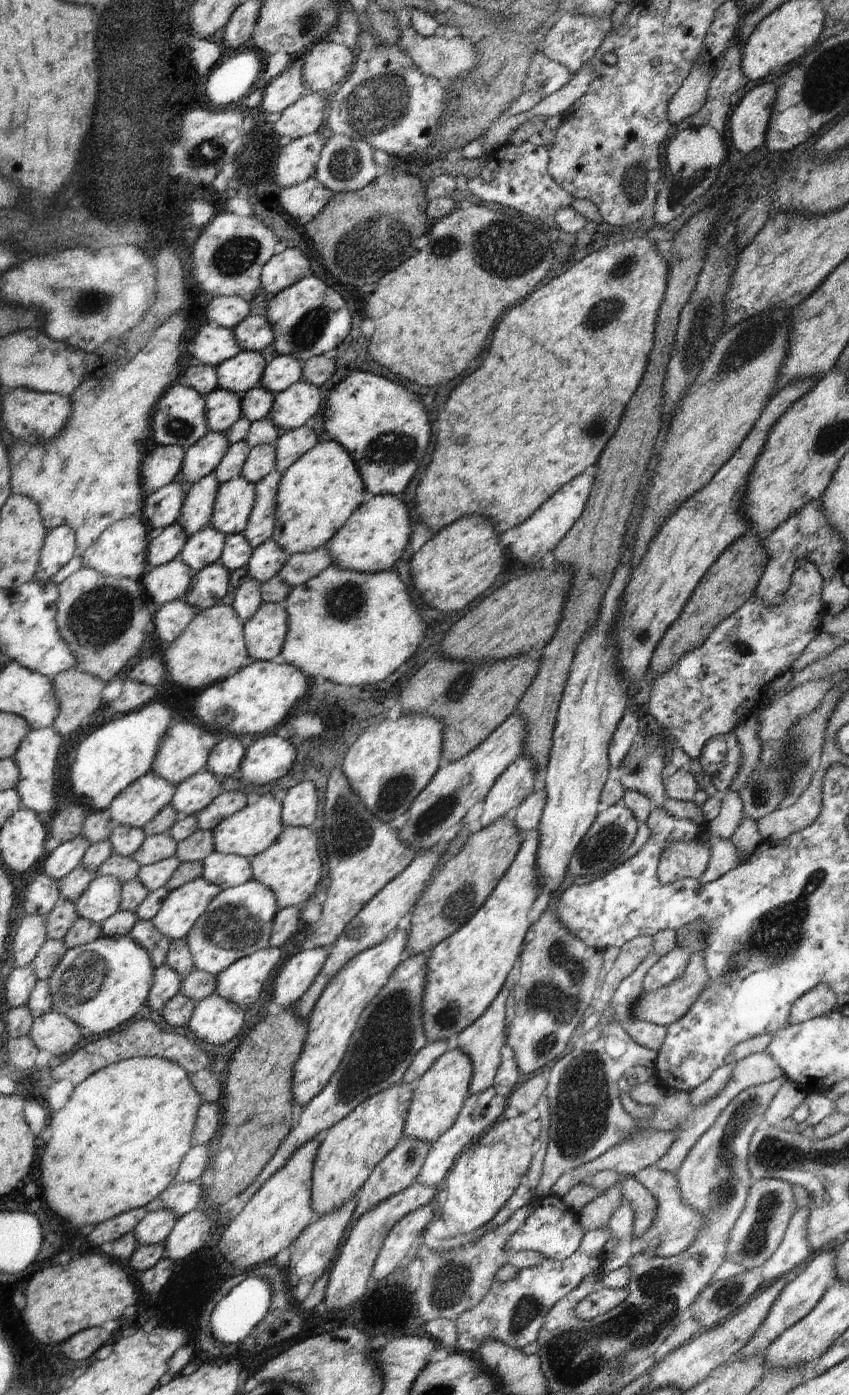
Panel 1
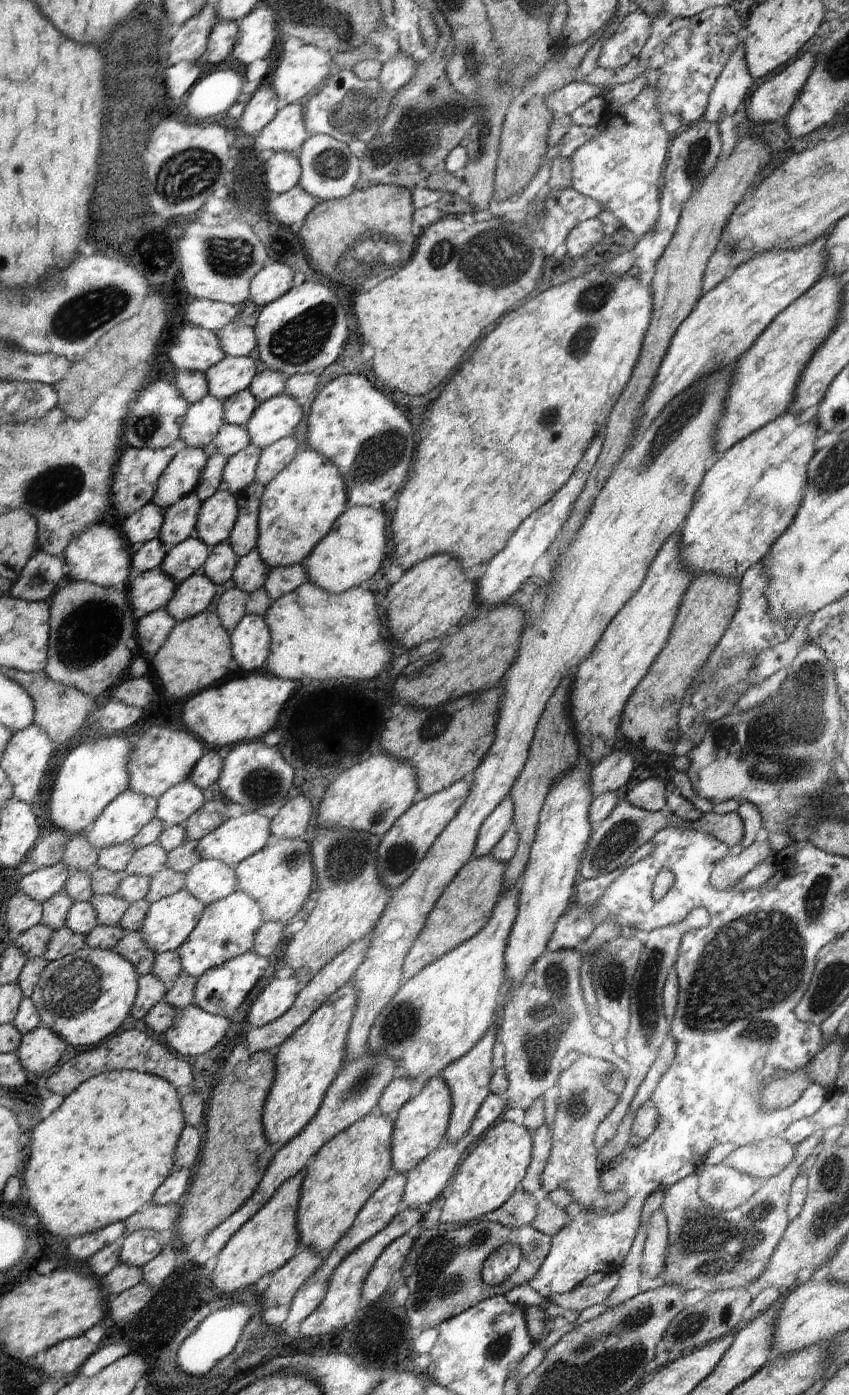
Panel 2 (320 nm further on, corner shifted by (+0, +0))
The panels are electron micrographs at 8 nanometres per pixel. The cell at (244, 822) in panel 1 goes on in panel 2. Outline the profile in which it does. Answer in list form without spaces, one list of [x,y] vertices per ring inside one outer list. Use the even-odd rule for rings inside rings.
[[[257,811],[226,819],[216,830],[209,832],[195,843],[202,860],[214,859],[234,868],[241,860],[264,848],[270,835],[270,819]]]

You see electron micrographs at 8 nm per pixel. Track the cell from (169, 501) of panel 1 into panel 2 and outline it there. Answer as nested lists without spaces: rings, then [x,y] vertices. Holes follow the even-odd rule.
[[[152,502],[124,520],[120,530],[134,548],[159,536],[164,510]]]

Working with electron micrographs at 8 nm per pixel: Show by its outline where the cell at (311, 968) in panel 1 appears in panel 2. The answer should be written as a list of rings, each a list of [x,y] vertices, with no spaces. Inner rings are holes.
[[[294,974],[285,979],[271,978],[270,984],[260,992],[245,1018],[258,1027],[280,1018],[294,1004],[304,985]]]

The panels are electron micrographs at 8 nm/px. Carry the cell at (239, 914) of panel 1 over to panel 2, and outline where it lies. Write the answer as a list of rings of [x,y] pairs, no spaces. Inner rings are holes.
[[[236,891],[222,900],[206,905],[196,928],[175,950],[180,955],[183,970],[198,978],[209,968],[252,952],[256,931],[264,923],[259,902],[242,891]]]

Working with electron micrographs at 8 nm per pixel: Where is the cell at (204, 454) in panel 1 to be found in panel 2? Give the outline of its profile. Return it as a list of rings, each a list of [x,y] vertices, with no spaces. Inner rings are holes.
[[[190,445],[178,451],[160,475],[151,502],[165,510],[194,491],[208,459],[201,448]]]

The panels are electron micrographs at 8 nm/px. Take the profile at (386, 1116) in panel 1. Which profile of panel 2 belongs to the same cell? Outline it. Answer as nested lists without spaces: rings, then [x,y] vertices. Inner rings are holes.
[[[378,1112],[366,1115],[352,1126],[344,1129],[332,1140],[329,1140],[315,1154],[313,1164],[307,1164],[304,1180],[301,1186],[301,1195],[296,1211],[295,1229],[299,1234],[300,1248],[310,1247],[315,1253],[325,1254],[350,1230],[360,1209],[366,1201],[380,1188],[388,1178],[395,1175],[391,1159],[391,1140],[394,1130],[393,1117]]]

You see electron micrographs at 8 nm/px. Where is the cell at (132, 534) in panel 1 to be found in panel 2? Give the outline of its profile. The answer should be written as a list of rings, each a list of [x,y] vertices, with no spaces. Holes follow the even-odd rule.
[[[106,519],[101,520],[78,534],[63,550],[65,575],[68,580],[88,581],[106,588],[125,586],[128,583],[133,549],[120,528],[115,528]]]

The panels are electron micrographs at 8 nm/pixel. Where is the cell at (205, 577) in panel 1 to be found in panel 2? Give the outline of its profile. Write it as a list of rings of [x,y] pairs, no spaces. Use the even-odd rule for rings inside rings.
[[[196,572],[177,585],[172,600],[165,609],[177,620],[192,618],[206,611],[216,596],[214,583],[202,572]]]

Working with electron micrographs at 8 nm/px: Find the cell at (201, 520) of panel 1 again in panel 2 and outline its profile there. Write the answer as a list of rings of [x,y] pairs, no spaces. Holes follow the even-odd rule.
[[[194,490],[165,509],[159,539],[165,545],[176,546],[188,537],[194,536],[197,516],[202,503]]]

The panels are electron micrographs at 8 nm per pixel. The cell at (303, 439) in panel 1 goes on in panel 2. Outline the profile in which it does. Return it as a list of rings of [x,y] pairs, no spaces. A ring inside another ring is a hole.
[[[284,437],[262,449],[256,478],[264,486],[280,474],[294,460],[298,443],[293,437]]]

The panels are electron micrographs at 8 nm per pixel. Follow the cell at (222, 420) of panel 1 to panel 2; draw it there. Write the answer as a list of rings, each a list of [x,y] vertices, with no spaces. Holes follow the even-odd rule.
[[[206,395],[189,406],[181,428],[181,439],[187,445],[203,448],[213,442],[223,424],[223,401]]]

